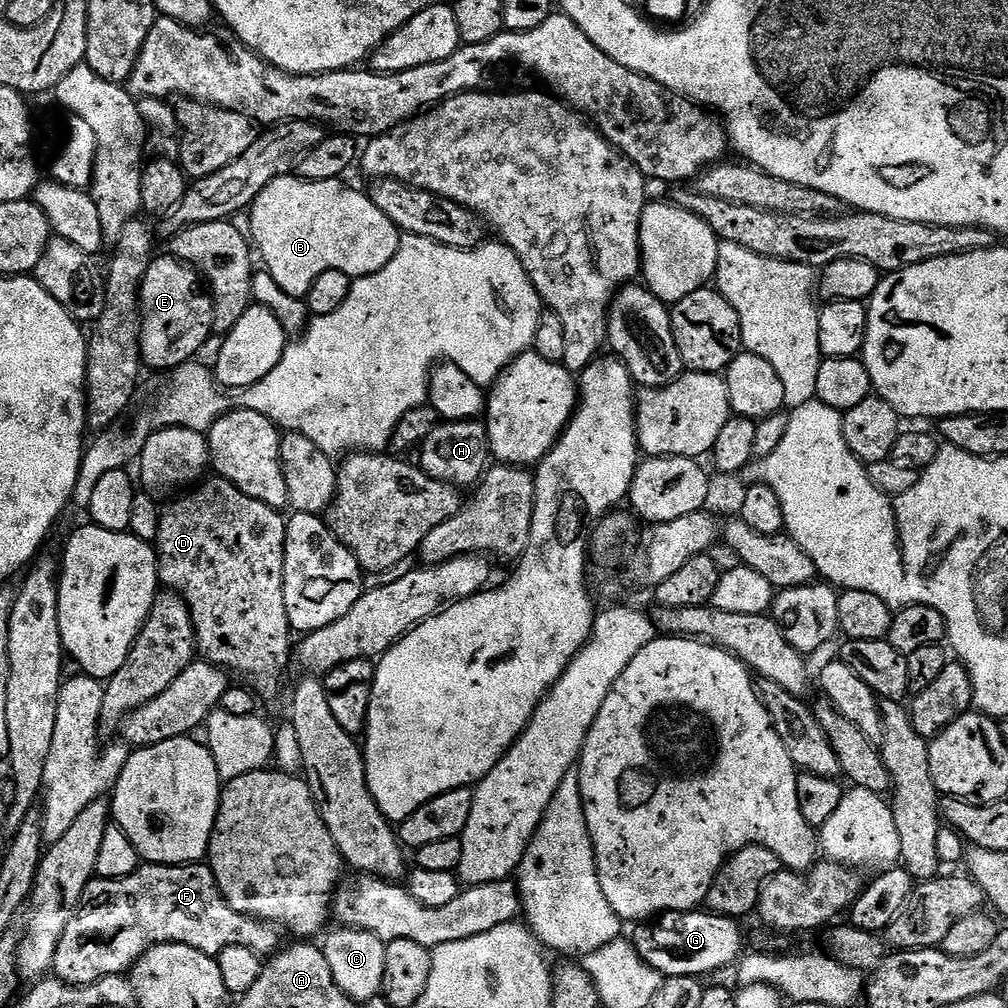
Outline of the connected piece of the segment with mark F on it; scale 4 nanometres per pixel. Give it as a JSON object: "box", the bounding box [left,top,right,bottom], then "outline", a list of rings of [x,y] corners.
{"box":[52,863,281,984],"outline":[[[141,863],[126,878],[102,880],[93,878],[86,886],[79,909],[70,918],[70,926],[62,930],[58,950],[54,954],[52,972],[63,984],[93,984],[107,976],[124,976],[156,944],[181,944],[197,948],[202,954],[217,957],[226,946],[246,946],[261,958],[271,958],[281,951],[281,929],[268,920],[256,920],[238,914],[222,894],[207,863],[149,864]]]}

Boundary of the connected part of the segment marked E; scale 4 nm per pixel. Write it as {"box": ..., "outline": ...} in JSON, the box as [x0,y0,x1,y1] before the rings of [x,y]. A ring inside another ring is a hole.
{"box":[140,254,212,370],"outline":[[[171,254],[157,255],[146,270],[146,278],[142,278],[140,287],[140,359],[152,368],[168,368],[176,370],[187,360],[192,360],[204,348],[212,331],[212,297],[200,293],[201,281],[195,268]]]}

